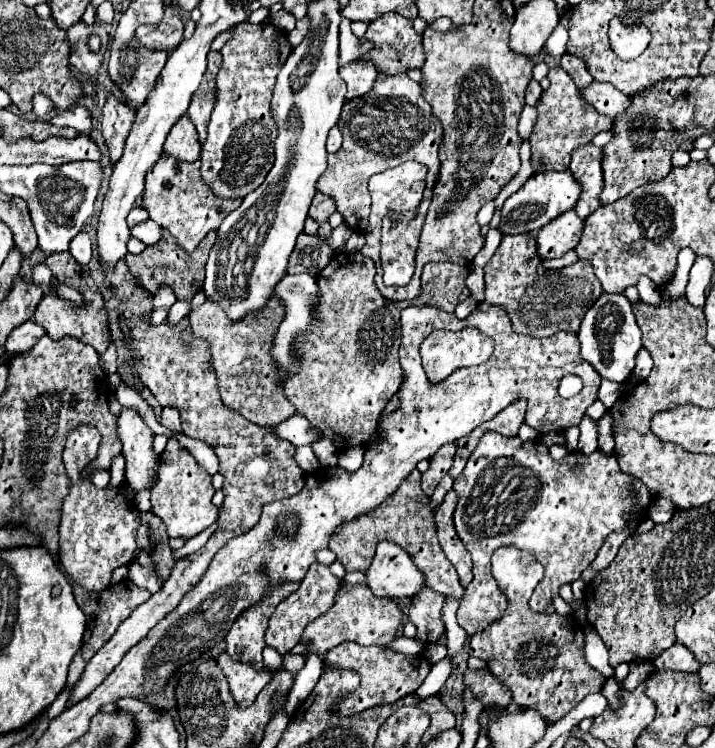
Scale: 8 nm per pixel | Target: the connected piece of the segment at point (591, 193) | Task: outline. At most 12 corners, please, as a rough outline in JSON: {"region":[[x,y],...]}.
{"region":[[575,149],[569,171],[583,185],[575,211],[585,219],[601,203],[601,149]]}

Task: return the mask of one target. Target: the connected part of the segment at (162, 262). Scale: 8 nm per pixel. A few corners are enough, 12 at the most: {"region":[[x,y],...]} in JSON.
{"region":[[171,233],[125,261],[139,283],[157,293],[169,285],[177,299],[193,299],[205,279],[217,233],[203,253],[187,255]]}

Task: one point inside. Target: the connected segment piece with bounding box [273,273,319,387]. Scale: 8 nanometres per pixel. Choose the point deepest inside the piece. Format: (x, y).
(299, 292)

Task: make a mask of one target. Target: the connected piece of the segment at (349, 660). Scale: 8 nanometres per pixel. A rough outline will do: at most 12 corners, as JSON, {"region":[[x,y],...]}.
{"region":[[341,643],[323,669],[359,673],[331,709],[355,715],[415,693],[431,671],[423,655]]}

